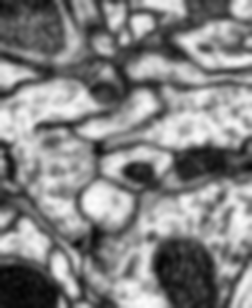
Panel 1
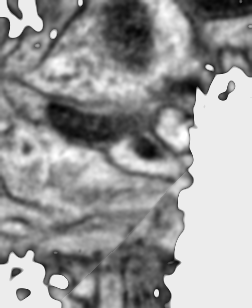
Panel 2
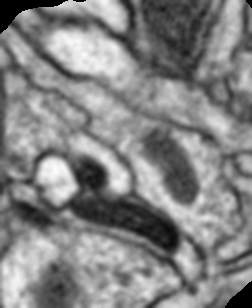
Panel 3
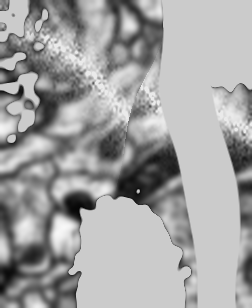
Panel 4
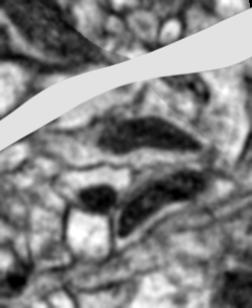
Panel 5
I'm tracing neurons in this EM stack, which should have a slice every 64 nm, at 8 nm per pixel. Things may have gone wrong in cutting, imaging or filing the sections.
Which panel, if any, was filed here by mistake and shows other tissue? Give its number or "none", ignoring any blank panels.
none

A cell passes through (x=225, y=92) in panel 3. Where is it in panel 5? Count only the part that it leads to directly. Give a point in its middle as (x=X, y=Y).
(x=115, y=25)

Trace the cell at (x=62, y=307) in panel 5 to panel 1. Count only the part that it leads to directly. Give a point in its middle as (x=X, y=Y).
(x=60, y=269)

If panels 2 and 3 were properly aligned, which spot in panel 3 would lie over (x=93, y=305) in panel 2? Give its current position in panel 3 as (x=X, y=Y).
(x=243, y=37)

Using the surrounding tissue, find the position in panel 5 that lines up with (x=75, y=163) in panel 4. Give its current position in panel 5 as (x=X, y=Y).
(x=90, y=158)

